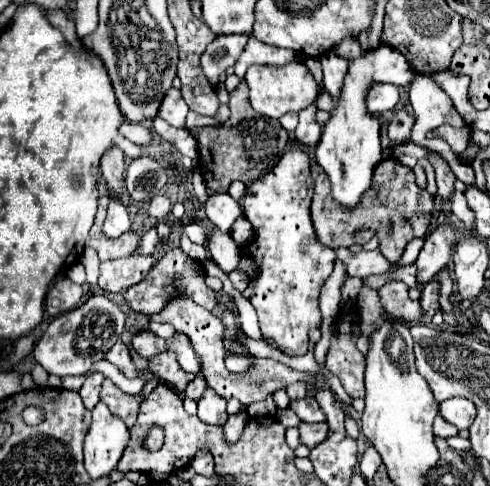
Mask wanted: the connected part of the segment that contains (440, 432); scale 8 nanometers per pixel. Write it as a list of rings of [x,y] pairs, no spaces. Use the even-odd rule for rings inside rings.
[[[438,415],[436,421],[434,421],[434,433],[436,433],[438,437],[442,437],[442,439],[448,439],[448,437],[458,435],[460,431],[458,431],[456,427],[452,427],[448,421],[444,421],[444,419]]]

